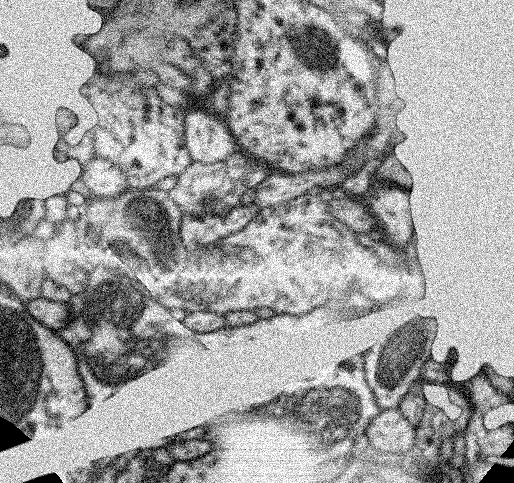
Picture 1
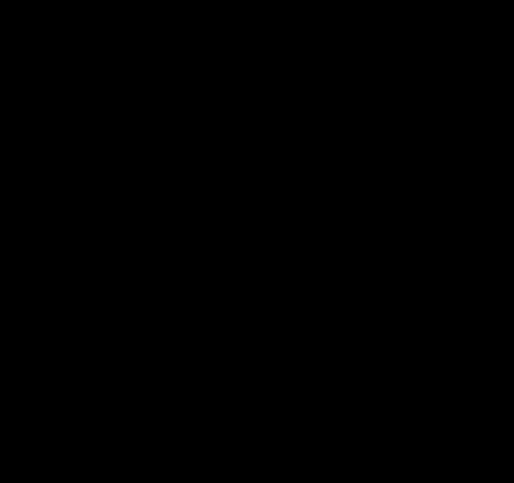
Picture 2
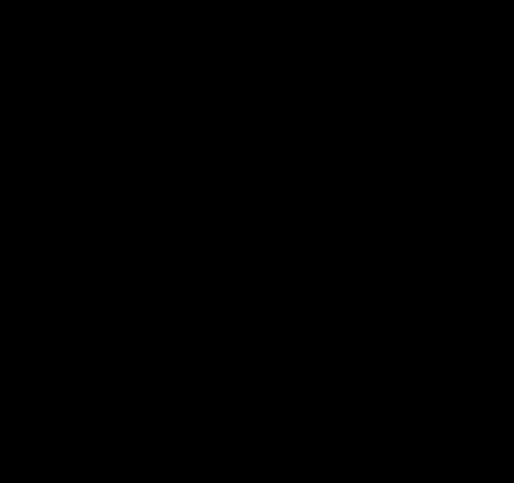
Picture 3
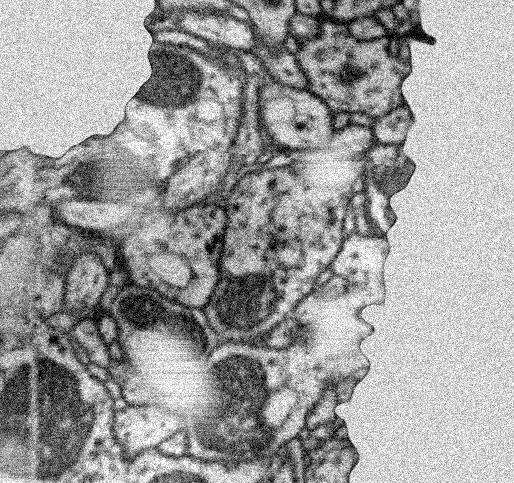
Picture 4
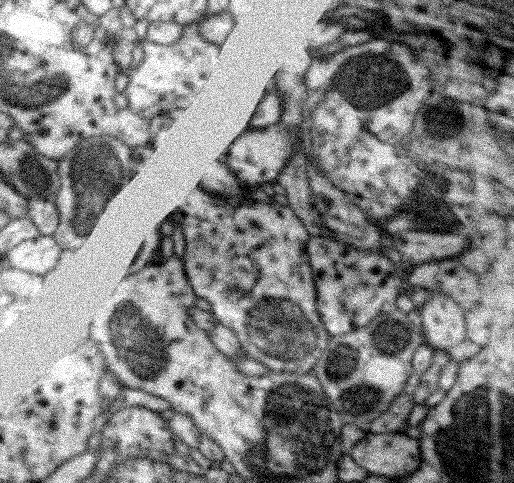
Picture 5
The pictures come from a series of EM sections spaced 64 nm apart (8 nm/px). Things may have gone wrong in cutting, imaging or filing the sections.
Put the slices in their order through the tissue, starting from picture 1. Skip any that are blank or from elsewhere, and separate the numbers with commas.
1, 5, 4

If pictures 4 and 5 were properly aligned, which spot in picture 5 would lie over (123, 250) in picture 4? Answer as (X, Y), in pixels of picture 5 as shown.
(406, 279)

